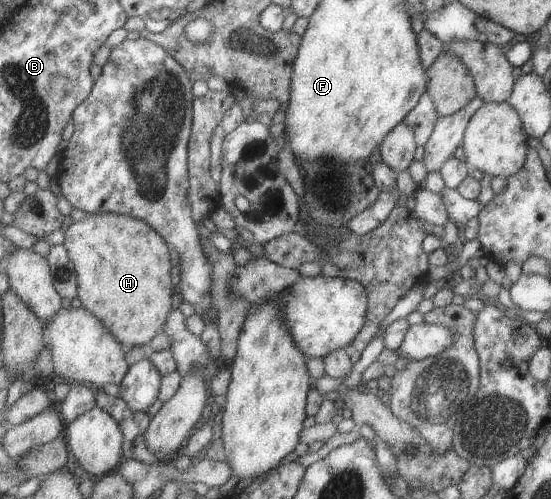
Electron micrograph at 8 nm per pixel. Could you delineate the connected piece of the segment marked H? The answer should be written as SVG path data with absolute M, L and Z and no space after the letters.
M112 212L89 214L80 222L69 222L65 232L67 240L64 244L78 274L78 298L82 305L106 324L107 329L124 348L147 347L148 341L152 341L152 337L165 327L170 314L172 283L166 243L144 220Z

